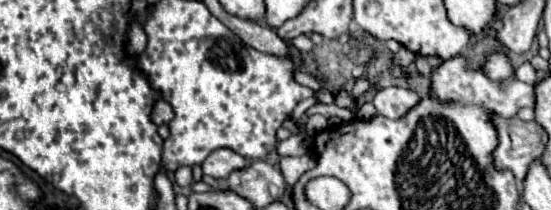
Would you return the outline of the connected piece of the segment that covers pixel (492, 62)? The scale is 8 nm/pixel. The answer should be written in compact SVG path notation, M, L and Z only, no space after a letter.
M494 52L488 56L488 62L484 64L486 76L492 80L504 80L504 78L514 78L514 70L508 62L506 56L502 56L500 52Z

